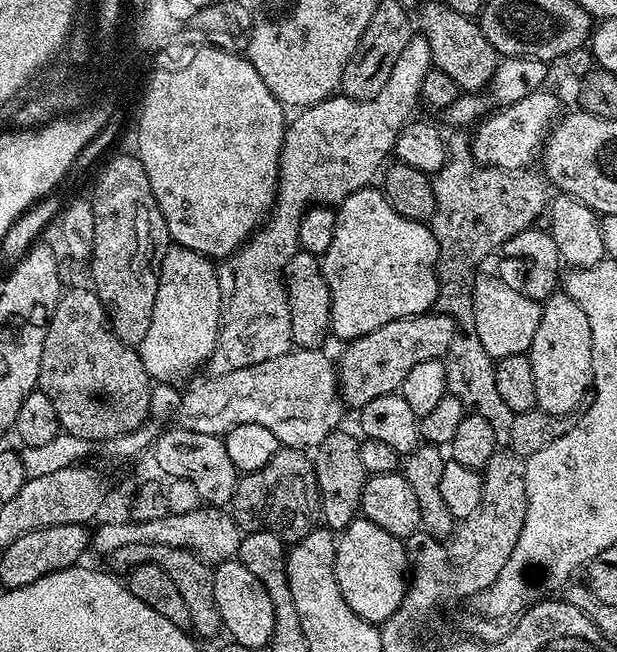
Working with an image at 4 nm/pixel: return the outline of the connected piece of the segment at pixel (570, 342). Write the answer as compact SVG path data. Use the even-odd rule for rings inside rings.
M557 294L543 301L538 330L526 355L534 370L536 408L563 418L567 412L575 413L592 388L592 339L590 322L574 298Z

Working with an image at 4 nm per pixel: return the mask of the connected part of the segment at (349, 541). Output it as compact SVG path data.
M357 518L339 533L336 541L338 590L342 590L346 606L350 606L350 610L362 619L377 626L389 620L403 601L409 572L405 541L382 530L382 526L374 526L374 522Z

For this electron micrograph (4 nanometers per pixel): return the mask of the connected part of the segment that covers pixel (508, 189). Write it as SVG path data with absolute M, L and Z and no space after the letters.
M467 139L451 145L450 158L432 176L432 189L436 213L430 227L438 246L446 244L454 249L451 260L474 258L478 265L487 256L503 249L504 243L514 238L514 234L533 227L550 204L550 188L539 171L507 172L477 164L472 159Z

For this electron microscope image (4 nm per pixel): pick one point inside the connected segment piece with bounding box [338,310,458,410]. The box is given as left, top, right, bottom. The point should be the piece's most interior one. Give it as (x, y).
(377, 363)

